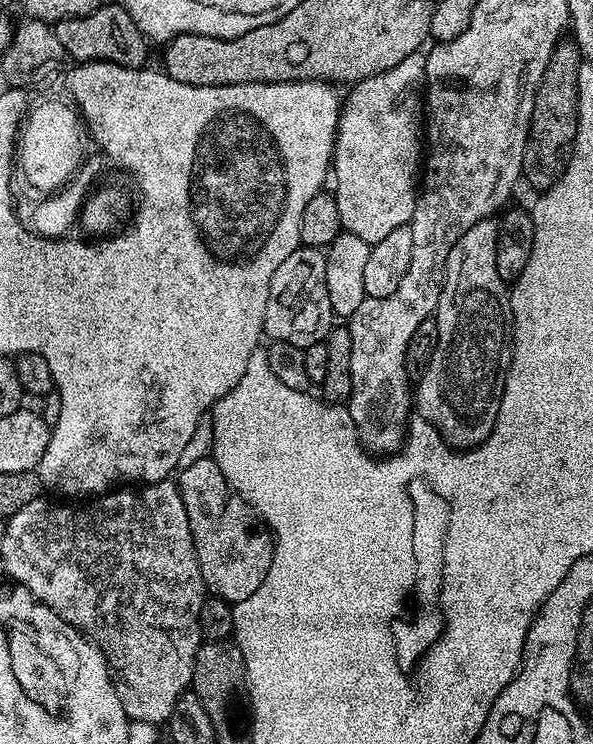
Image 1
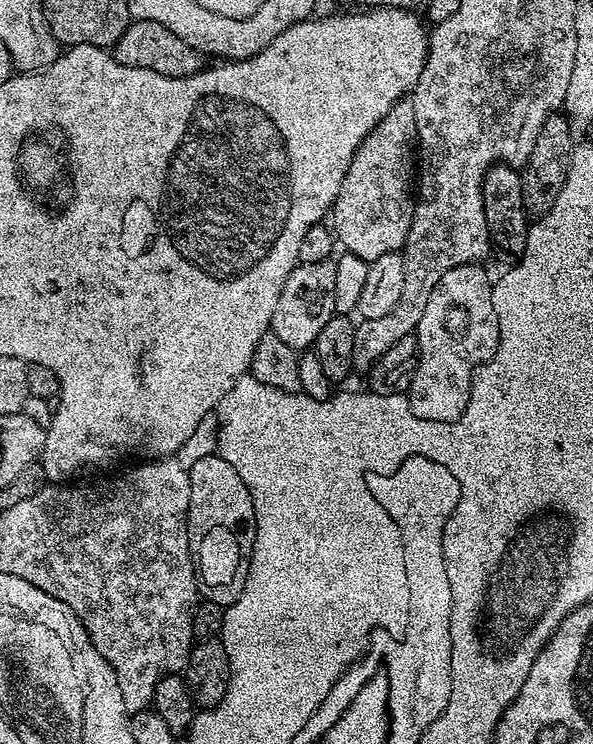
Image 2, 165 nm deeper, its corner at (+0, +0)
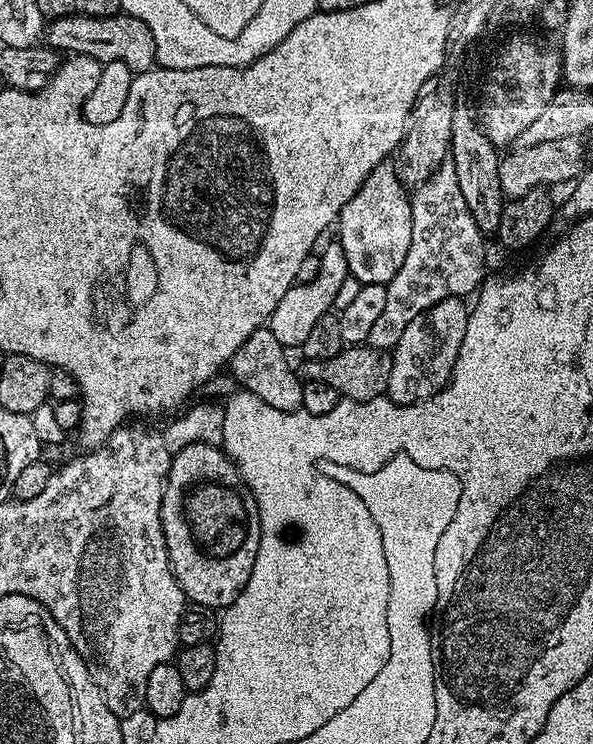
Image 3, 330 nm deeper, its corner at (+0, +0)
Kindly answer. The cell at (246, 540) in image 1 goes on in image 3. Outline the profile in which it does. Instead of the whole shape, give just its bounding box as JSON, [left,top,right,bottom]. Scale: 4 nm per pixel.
[160,444,260,610]

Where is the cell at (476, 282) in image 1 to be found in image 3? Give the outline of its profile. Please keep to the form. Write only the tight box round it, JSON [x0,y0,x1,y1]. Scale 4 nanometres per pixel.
[386,296,470,404]

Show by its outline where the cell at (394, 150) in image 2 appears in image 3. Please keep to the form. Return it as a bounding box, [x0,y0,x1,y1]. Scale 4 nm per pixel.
[338,162,412,286]

